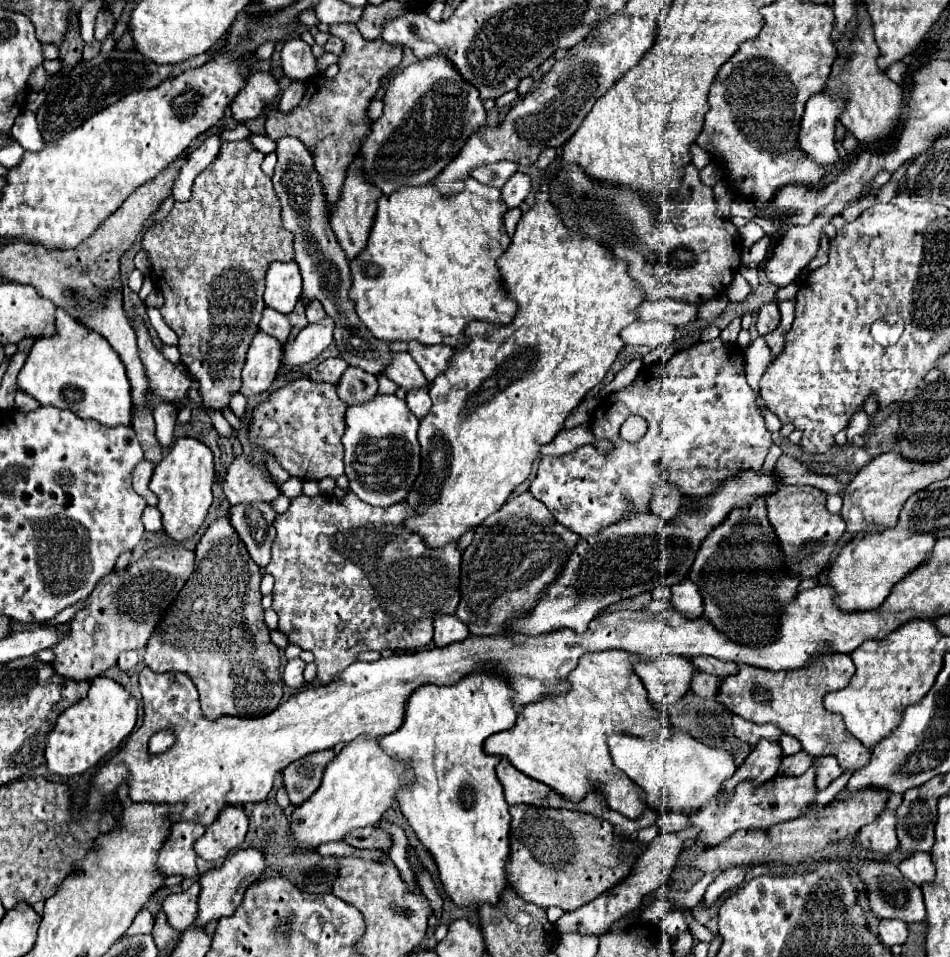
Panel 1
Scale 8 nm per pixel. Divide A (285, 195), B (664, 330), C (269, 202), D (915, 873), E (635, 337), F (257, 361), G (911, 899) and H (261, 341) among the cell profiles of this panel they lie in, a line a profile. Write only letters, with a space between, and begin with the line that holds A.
A
B E
C
D
F H
G

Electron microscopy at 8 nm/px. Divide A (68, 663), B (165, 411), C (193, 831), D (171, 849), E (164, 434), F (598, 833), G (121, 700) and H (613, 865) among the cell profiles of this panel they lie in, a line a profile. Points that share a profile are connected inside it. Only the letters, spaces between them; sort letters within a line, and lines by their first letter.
A
B E
C D
F H
G

